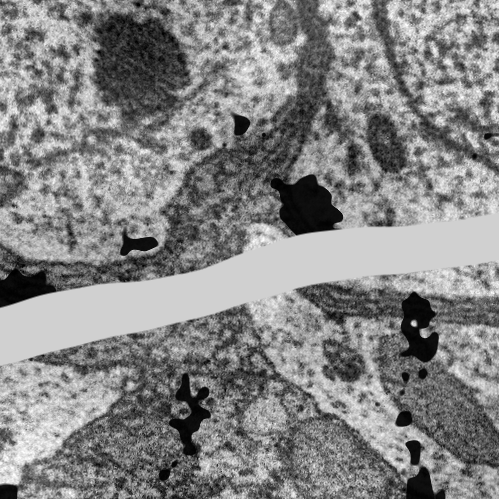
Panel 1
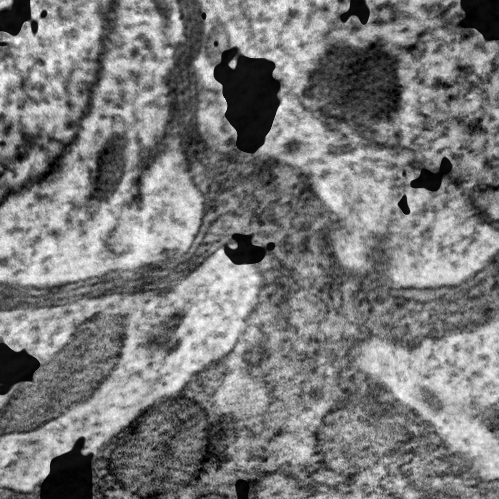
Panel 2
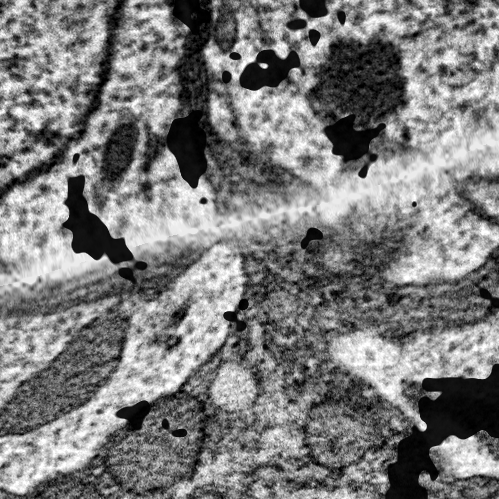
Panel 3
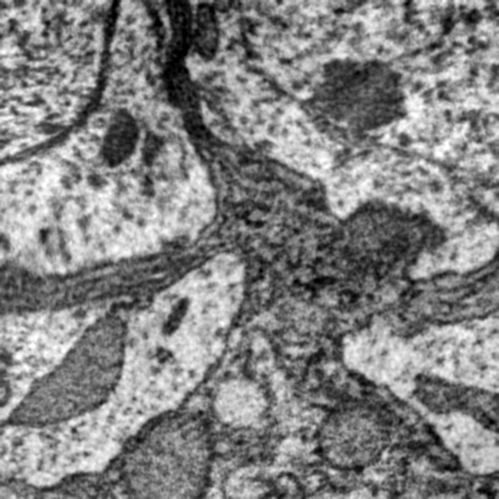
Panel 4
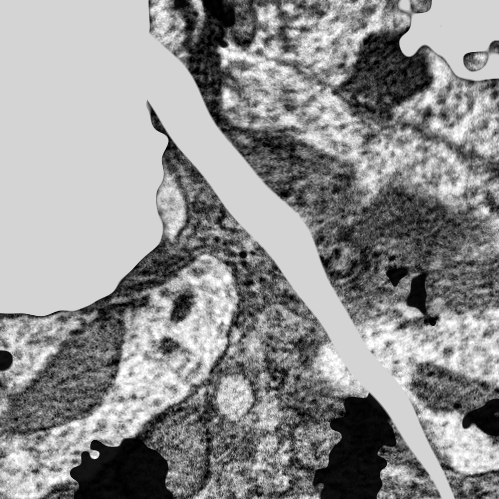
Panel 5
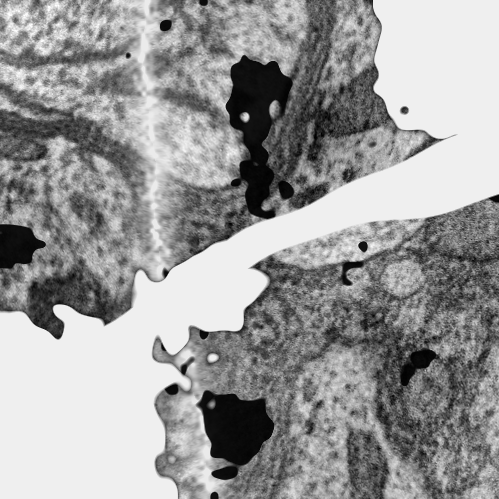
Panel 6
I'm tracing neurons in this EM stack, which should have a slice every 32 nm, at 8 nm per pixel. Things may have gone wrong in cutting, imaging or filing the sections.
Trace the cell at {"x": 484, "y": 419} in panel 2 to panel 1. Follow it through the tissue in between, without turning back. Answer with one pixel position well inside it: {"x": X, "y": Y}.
{"x": 24, "y": 416}

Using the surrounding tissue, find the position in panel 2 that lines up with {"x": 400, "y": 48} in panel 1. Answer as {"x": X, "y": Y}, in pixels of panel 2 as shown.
{"x": 88, "y": 65}

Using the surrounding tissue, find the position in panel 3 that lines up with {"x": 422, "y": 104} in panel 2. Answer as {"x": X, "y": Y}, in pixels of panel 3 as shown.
{"x": 426, "y": 95}

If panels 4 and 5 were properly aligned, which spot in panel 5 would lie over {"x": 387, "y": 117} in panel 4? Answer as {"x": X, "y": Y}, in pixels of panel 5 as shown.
{"x": 413, "y": 90}

